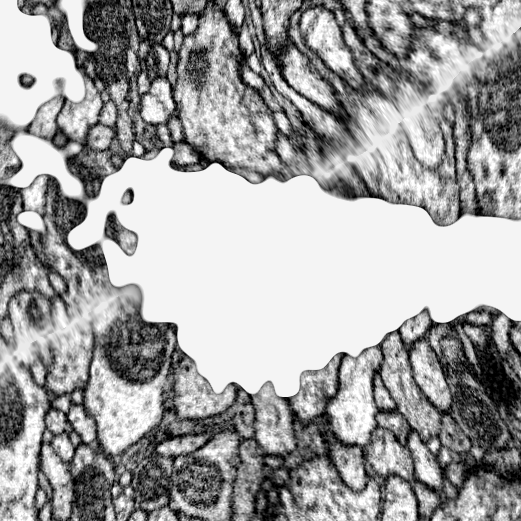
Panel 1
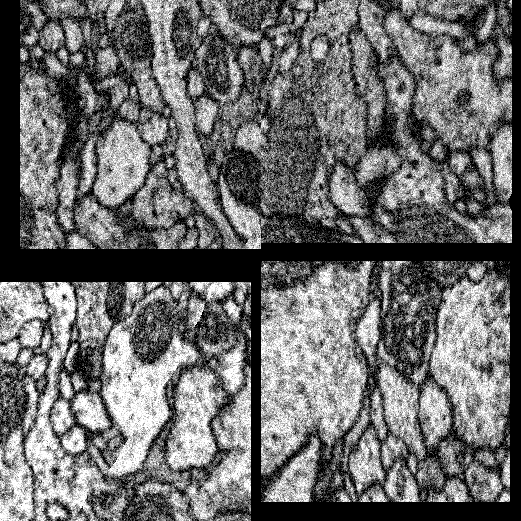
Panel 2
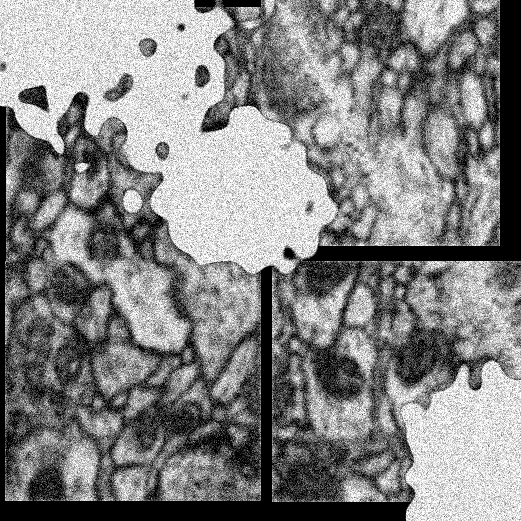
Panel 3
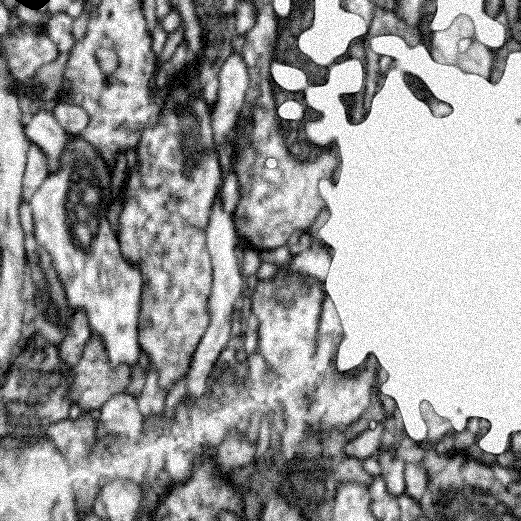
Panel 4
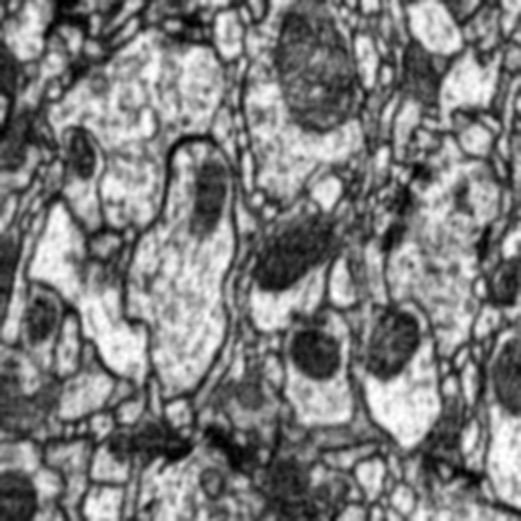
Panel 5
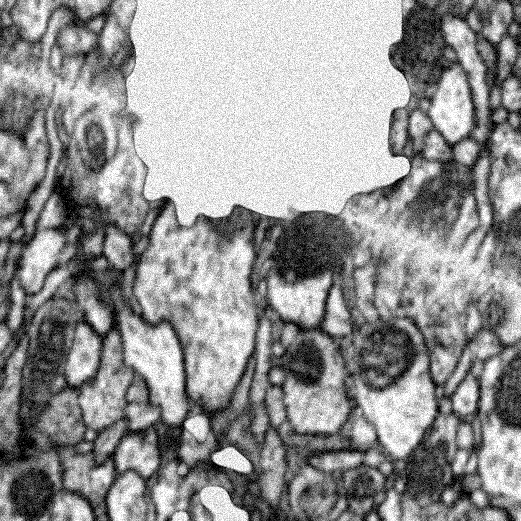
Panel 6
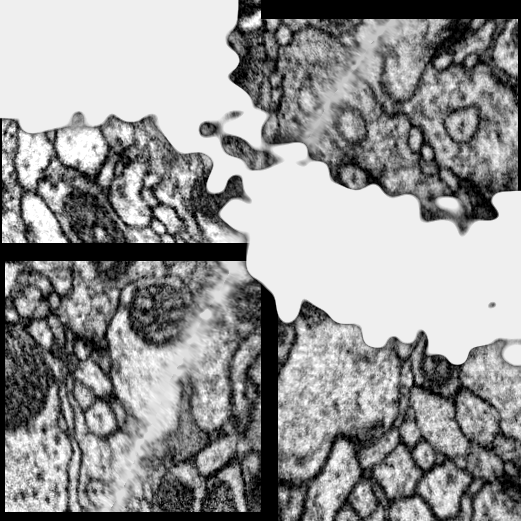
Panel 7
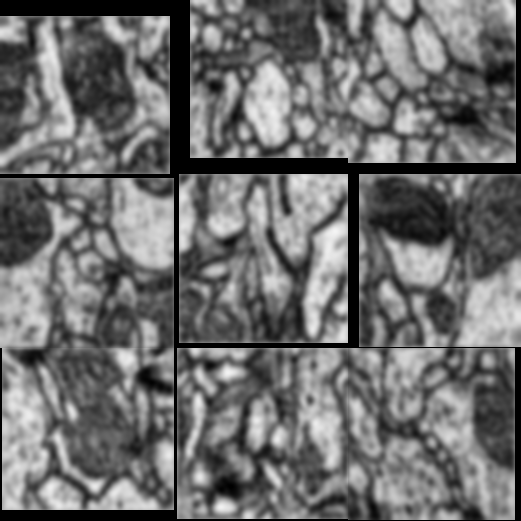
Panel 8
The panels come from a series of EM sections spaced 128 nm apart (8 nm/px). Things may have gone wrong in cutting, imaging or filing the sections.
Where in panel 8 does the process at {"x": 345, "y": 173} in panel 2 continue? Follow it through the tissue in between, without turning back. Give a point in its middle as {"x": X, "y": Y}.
{"x": 351, "y": 474}

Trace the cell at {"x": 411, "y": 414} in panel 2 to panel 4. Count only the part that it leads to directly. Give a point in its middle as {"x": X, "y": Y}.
{"x": 93, "y": 384}

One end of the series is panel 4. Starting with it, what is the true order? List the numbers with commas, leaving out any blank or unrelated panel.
4, 3, 5, 6, 1, 8, 7, 2

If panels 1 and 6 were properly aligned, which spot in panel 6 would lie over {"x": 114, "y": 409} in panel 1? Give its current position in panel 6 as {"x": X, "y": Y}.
{"x": 400, "y": 407}

